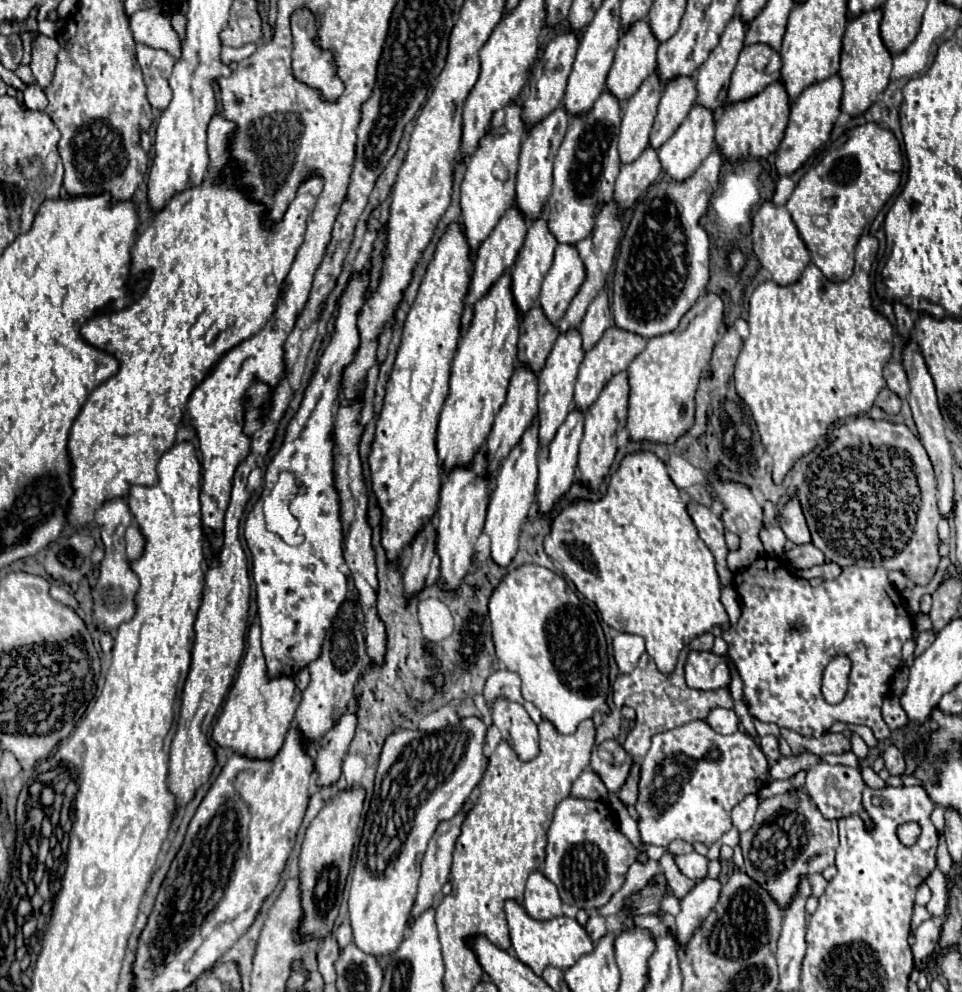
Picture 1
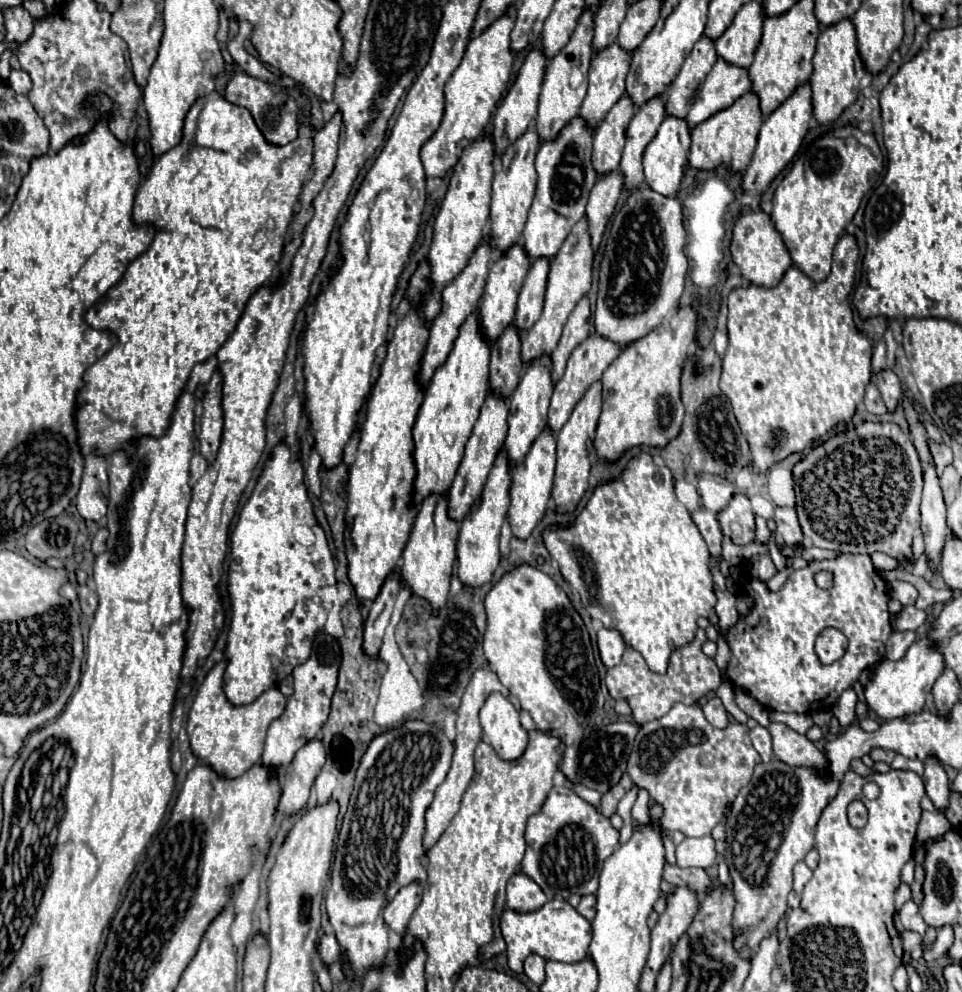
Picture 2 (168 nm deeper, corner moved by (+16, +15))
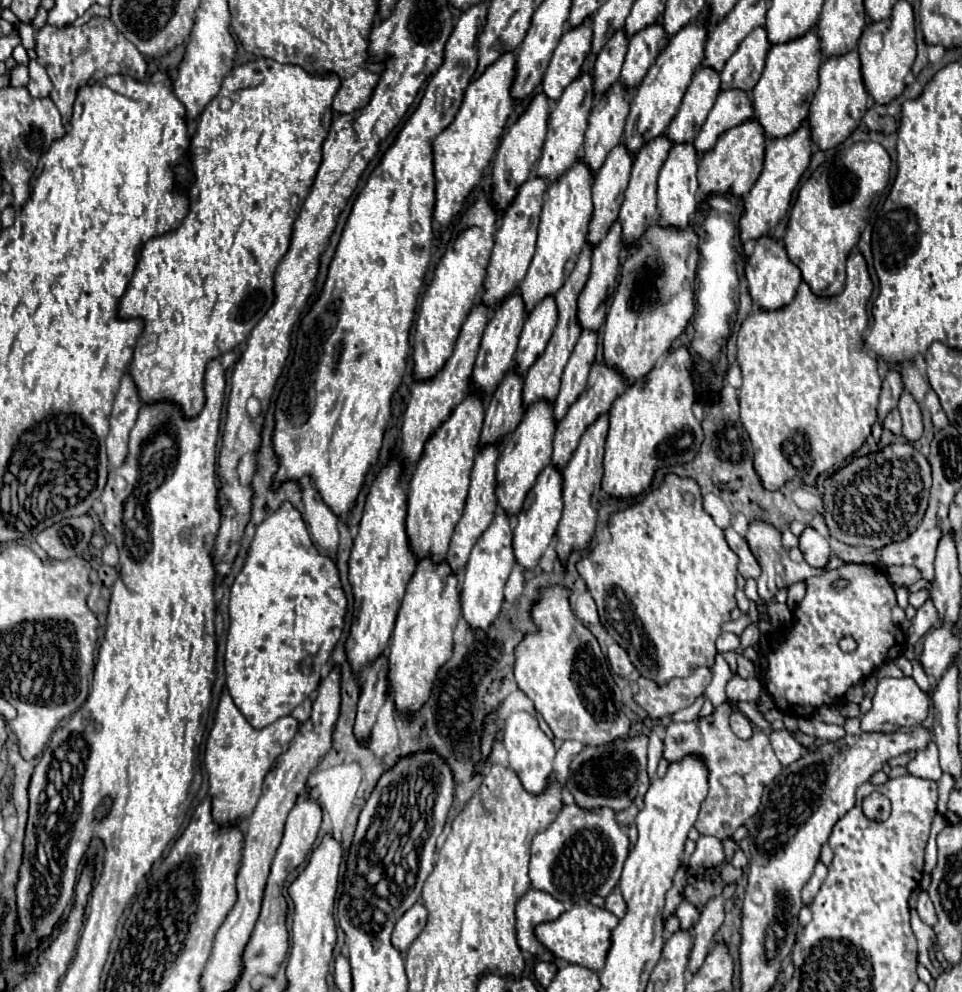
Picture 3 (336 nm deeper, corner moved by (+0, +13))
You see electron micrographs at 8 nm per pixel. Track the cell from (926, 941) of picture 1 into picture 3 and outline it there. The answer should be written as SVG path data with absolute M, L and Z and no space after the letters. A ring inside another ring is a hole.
M922 891L920 895L918 895L918 907L916 907L916 911L918 911L918 915L920 915L920 919L926 923L926 925L930 925L930 927L934 927L936 925L936 911L934 911L934 905L932 905L932 901L930 901L930 897L928 897L928 893L926 891Z

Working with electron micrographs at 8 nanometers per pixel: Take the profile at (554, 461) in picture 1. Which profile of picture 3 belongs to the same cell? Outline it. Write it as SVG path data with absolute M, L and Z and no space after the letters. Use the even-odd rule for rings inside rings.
M548 465L536 479L536 485L530 489L522 511L516 517L516 525L512 529L512 549L514 549L514 557L516 563L522 565L526 571L534 571L538 567L540 557L544 555L544 551L548 549L558 521L562 515L562 475L556 467Z

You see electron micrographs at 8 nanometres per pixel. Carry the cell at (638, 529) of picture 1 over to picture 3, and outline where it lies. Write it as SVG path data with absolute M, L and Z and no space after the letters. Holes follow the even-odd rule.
M666 475L664 483L642 503L612 515L610 533L612 543L598 545L576 567L598 605L602 625L630 655L636 671L666 685L674 677L688 677L696 667L712 667L720 625L730 621L730 611L736 607L738 555L728 547L724 531L704 511L698 483Z

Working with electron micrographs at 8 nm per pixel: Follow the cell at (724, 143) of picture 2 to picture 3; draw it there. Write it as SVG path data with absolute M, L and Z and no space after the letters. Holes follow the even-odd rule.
M748 119L746 123L726 131L720 135L716 147L700 157L698 163L698 183L700 183L700 201L712 193L730 193L738 197L746 197L750 187L758 179L764 163L764 147L766 135L756 119Z

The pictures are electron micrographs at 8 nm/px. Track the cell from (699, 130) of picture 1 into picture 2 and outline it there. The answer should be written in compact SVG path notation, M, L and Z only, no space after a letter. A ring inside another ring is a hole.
M668 115L656 137L646 145L642 165L644 165L644 177L652 189L656 189L662 195L676 195L682 183L684 175L684 165L688 163L688 149L690 149L690 127L684 119L676 115Z

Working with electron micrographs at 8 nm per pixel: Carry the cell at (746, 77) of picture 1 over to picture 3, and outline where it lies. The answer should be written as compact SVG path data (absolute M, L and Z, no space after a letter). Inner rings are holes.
M720 91L712 111L708 113L708 119L704 121L700 133L694 141L694 149L696 149L698 157L708 153L724 131L748 121L750 117L752 117L752 101L750 101L748 93Z

